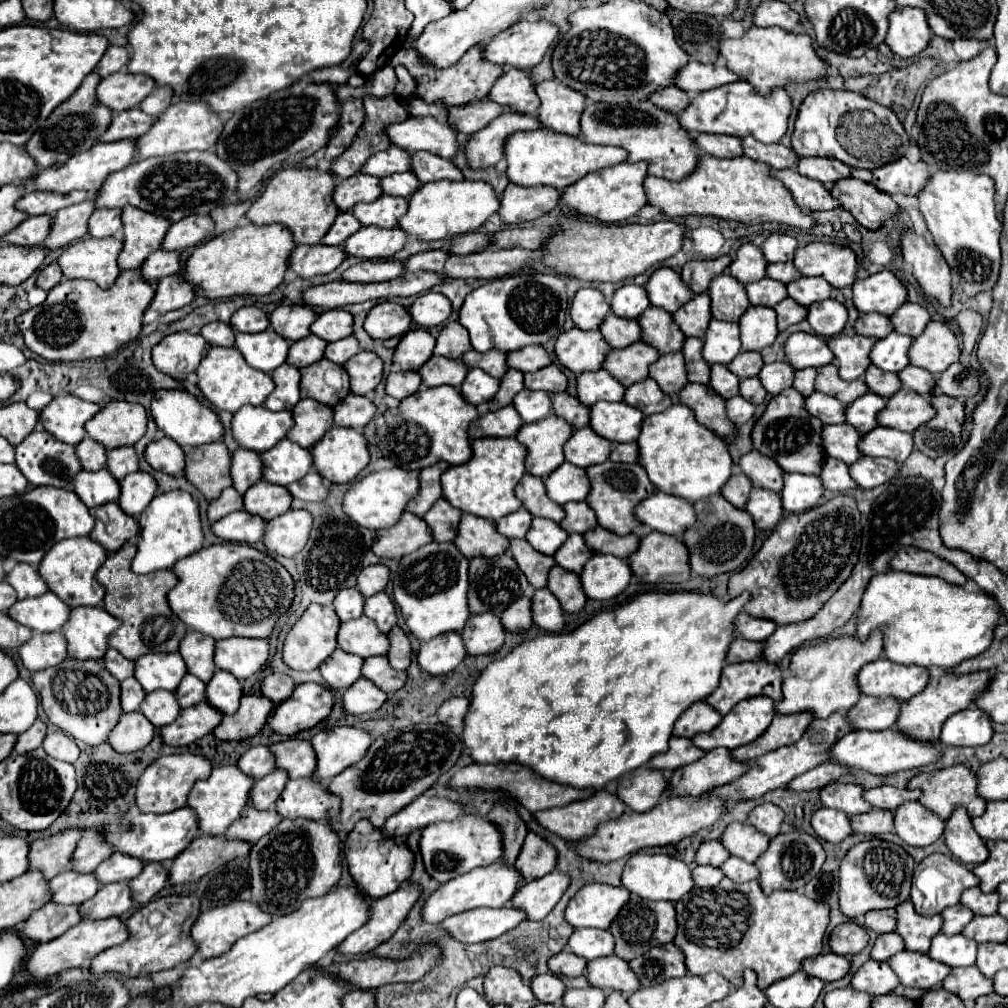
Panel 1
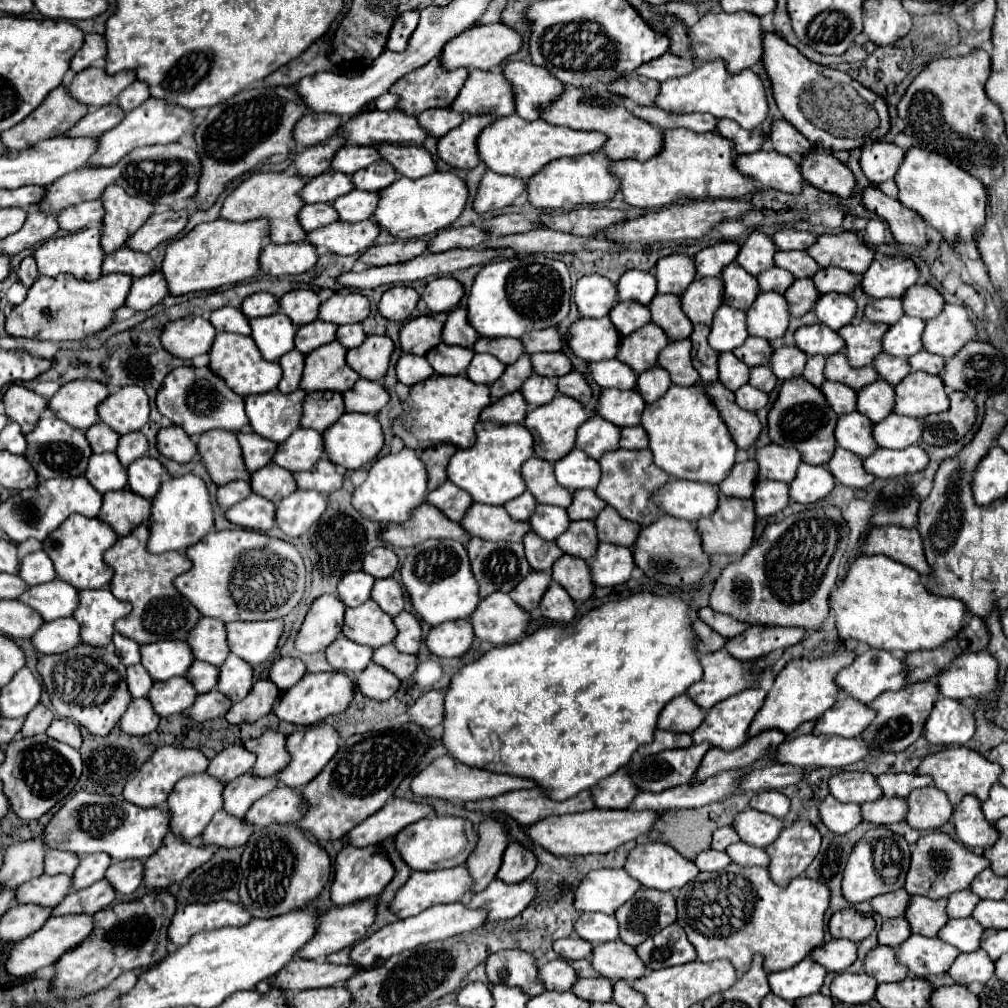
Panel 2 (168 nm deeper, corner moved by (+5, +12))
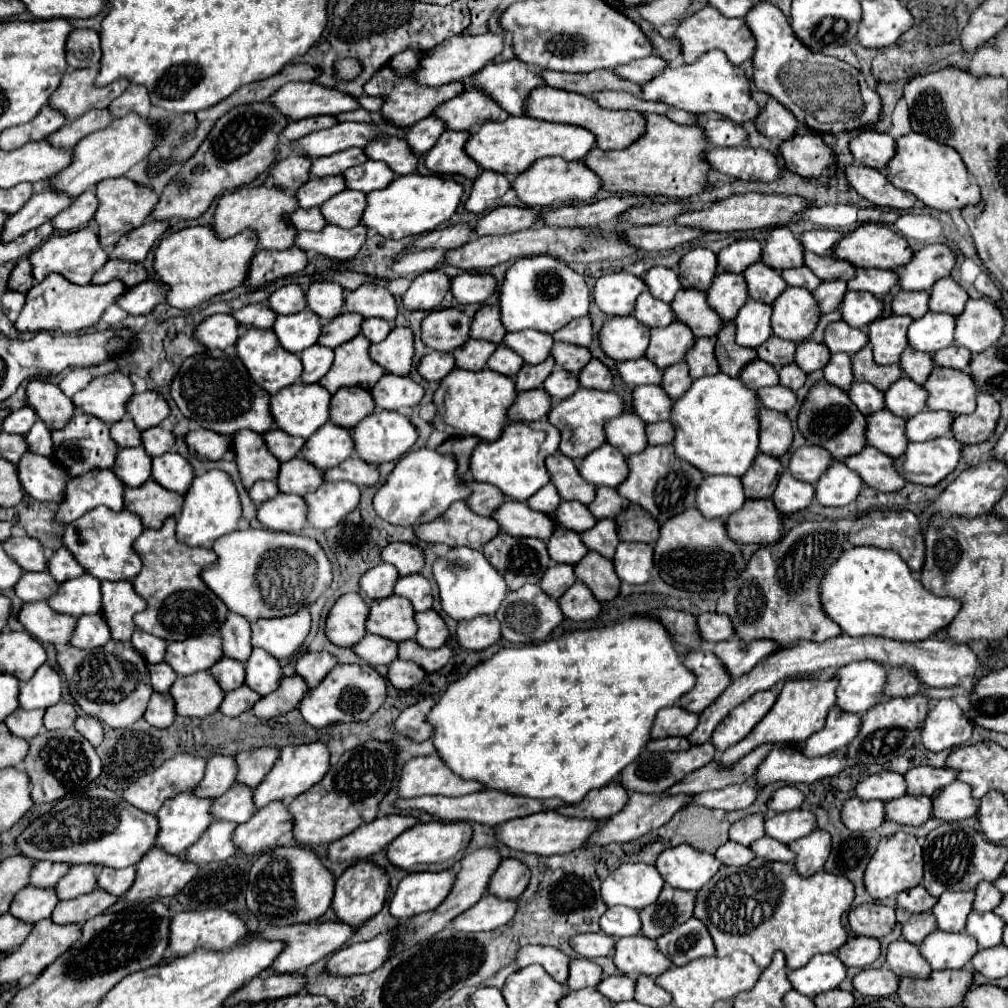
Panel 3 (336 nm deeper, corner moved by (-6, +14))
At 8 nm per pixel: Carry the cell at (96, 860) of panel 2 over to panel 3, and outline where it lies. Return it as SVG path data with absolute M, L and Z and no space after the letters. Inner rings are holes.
M76 865L66 877L58 881L54 887L58 897L64 899L74 899L78 895L84 895L96 887L96 877L100 873L100 865Z

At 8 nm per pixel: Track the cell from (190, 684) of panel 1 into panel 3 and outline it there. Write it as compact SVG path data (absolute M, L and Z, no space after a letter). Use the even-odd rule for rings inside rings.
M222 657L208 671L216 677L220 689L224 689L224 691L232 691L244 683L244 665L238 661Z

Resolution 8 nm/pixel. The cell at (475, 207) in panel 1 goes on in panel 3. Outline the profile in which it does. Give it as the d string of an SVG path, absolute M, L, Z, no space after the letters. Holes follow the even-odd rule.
M408 175L396 177L392 185L368 193L368 207L362 215L362 223L370 229L376 229L382 237L388 239L404 239L412 235L424 235L434 231L438 225L448 221L456 207L460 205L464 195L464 187L452 179L444 179L438 175Z

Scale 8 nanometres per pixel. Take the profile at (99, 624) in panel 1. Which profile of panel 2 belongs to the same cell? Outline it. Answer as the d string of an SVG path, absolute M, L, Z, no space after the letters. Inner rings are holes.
M91 589L79 593L79 607L75 619L81 625L81 639L93 647L105 647L115 633L113 623L131 613L127 601L113 597L109 589Z

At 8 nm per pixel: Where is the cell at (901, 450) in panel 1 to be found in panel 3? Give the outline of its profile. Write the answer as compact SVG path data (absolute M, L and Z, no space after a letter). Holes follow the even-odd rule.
M920 411L906 421L906 439L908 441L928 441L948 433L950 413L944 411Z

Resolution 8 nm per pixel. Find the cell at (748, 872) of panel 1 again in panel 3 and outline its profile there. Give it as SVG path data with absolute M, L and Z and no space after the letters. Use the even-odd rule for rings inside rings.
M768 835L756 839L756 841L750 845L750 849L754 851L756 857L760 857L760 859L764 859L764 861L784 861L784 863L794 861L794 853L788 849L788 845L778 843L776 839L772 839L772 837L768 837Z

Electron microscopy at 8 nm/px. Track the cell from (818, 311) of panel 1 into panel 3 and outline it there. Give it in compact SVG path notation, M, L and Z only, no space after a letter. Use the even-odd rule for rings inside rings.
M848 291L844 295L844 301L840 303L840 311L842 311L842 319L850 325L850 327L866 327L870 325L874 319L880 317L882 313L882 303L872 297L872 293L852 293Z

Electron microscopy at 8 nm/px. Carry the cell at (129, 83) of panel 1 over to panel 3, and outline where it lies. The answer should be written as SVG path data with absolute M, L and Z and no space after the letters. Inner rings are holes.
M98 67L68 71L52 97L50 107L58 109L66 115L68 121L72 121L90 109L106 109L130 85L128 79L118 79L110 85L98 87L94 83L96 75Z

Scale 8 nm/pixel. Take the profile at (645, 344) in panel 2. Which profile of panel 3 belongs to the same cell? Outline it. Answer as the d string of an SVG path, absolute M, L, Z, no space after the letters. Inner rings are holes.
M672 321L668 327L652 329L650 335L650 347L646 351L646 359L650 359L656 367L666 369L668 365L674 365L684 359L686 349L692 347L694 335L684 323Z

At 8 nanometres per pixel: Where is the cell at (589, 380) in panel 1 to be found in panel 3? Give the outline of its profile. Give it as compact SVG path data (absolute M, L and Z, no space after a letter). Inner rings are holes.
M646 357L630 359L630 361L618 361L616 369L618 369L620 379L630 387L662 381L662 371L652 361L648 361Z

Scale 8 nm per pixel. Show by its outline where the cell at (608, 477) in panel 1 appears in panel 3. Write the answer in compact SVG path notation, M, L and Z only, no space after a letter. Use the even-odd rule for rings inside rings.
M672 445L646 447L642 453L630 455L628 471L628 477L616 487L616 491L630 503L646 509L658 523L664 523L668 517L674 517L688 507L694 507L694 491L704 477L698 469L692 469L692 465L674 457Z

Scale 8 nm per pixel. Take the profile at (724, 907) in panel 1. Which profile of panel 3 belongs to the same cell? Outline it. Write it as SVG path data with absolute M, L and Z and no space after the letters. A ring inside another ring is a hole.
M752 859L744 867L722 865L718 873L696 891L694 917L708 927L718 957L744 951L764 969L770 965L774 951L782 951L786 965L800 969L814 955L834 953L846 943L848 933L842 925L842 915L850 909L852 899L852 883L846 877L826 871L800 877L792 863Z

